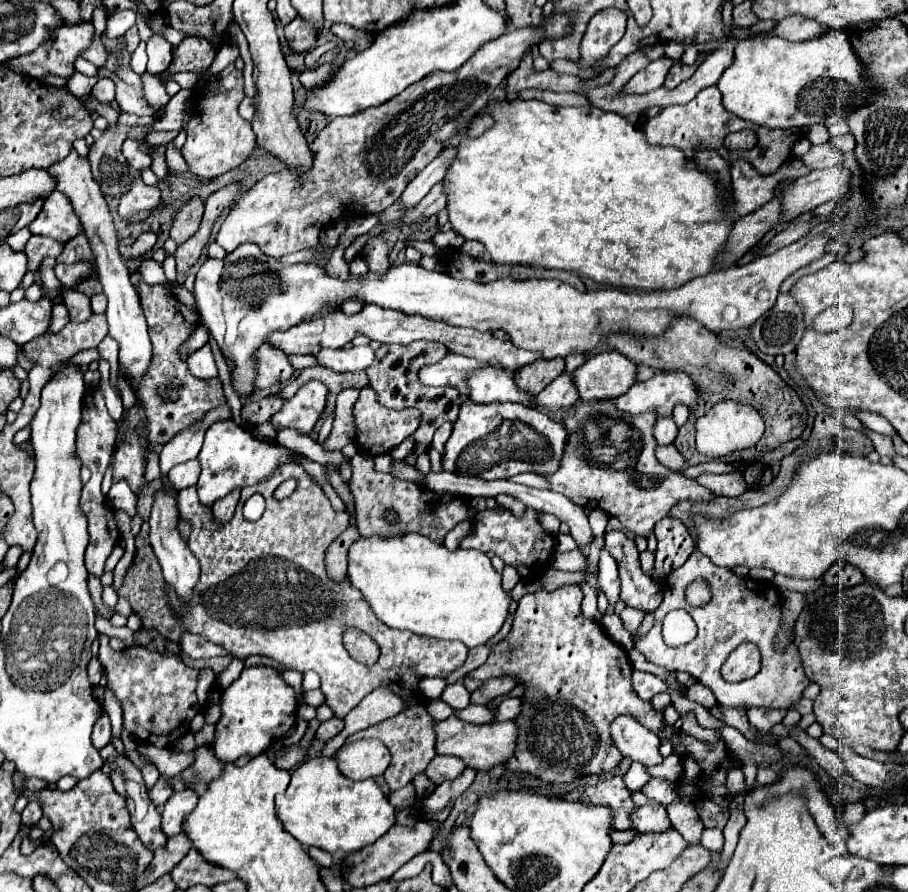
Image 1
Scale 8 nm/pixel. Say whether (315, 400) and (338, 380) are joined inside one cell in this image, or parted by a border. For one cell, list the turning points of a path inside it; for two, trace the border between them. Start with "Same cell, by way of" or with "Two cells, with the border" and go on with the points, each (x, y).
Two cells, with the border (285, 399), (290, 399), (302, 384), (313, 379), (325, 384), (328, 387), (329, 393)

